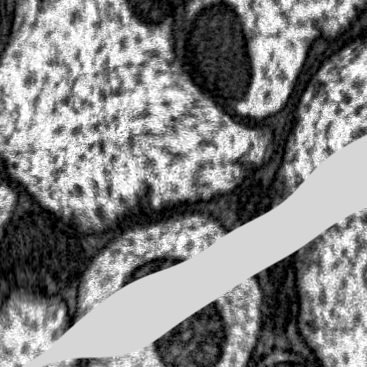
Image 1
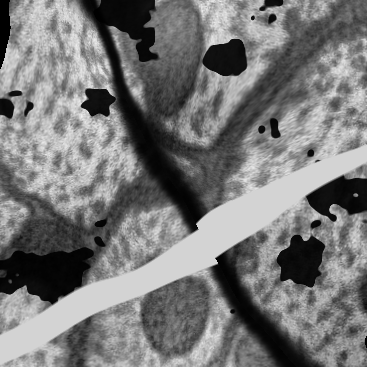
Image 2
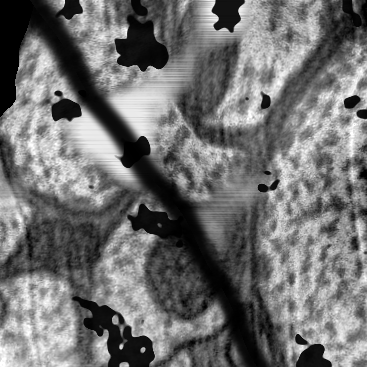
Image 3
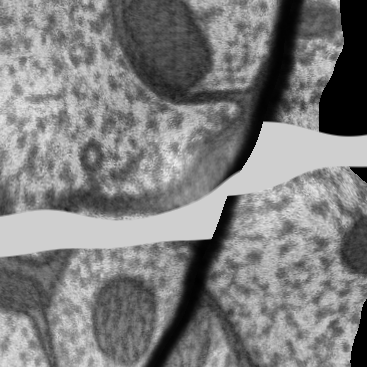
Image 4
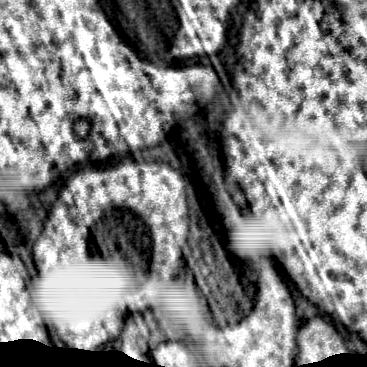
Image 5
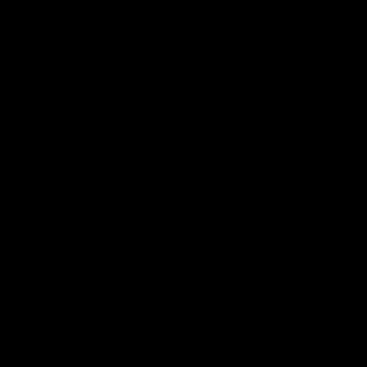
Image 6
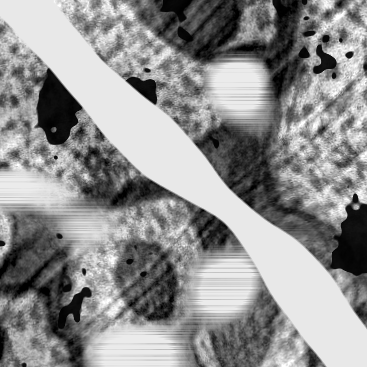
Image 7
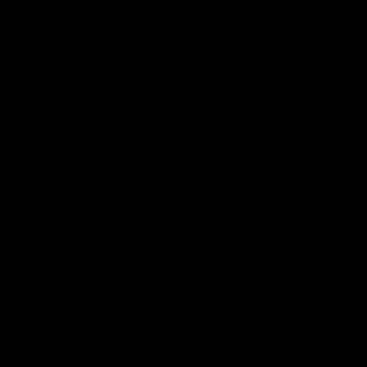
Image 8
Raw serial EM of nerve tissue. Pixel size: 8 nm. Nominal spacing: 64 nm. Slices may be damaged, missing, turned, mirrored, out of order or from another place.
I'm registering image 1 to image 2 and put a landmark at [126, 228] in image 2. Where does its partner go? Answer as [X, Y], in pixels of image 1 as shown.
[135, 234]

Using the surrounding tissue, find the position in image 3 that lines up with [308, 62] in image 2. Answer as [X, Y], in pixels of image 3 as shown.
[334, 59]

